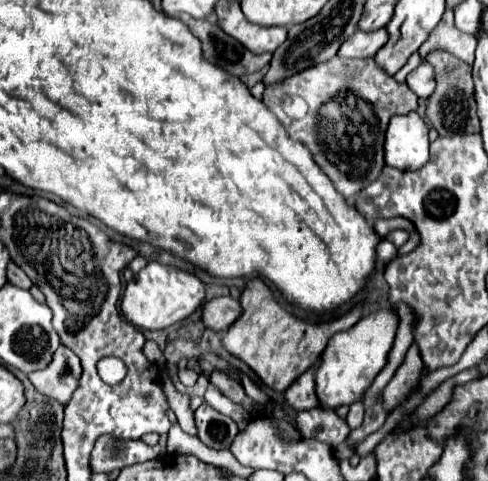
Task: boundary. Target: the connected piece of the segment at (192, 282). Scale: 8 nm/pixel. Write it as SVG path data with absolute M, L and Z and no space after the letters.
M149 262L125 288L121 298L123 316L137 328L143 330L163 330L177 322L183 322L191 312L195 312L205 298L203 282L185 270L173 266L163 266L159 262Z

